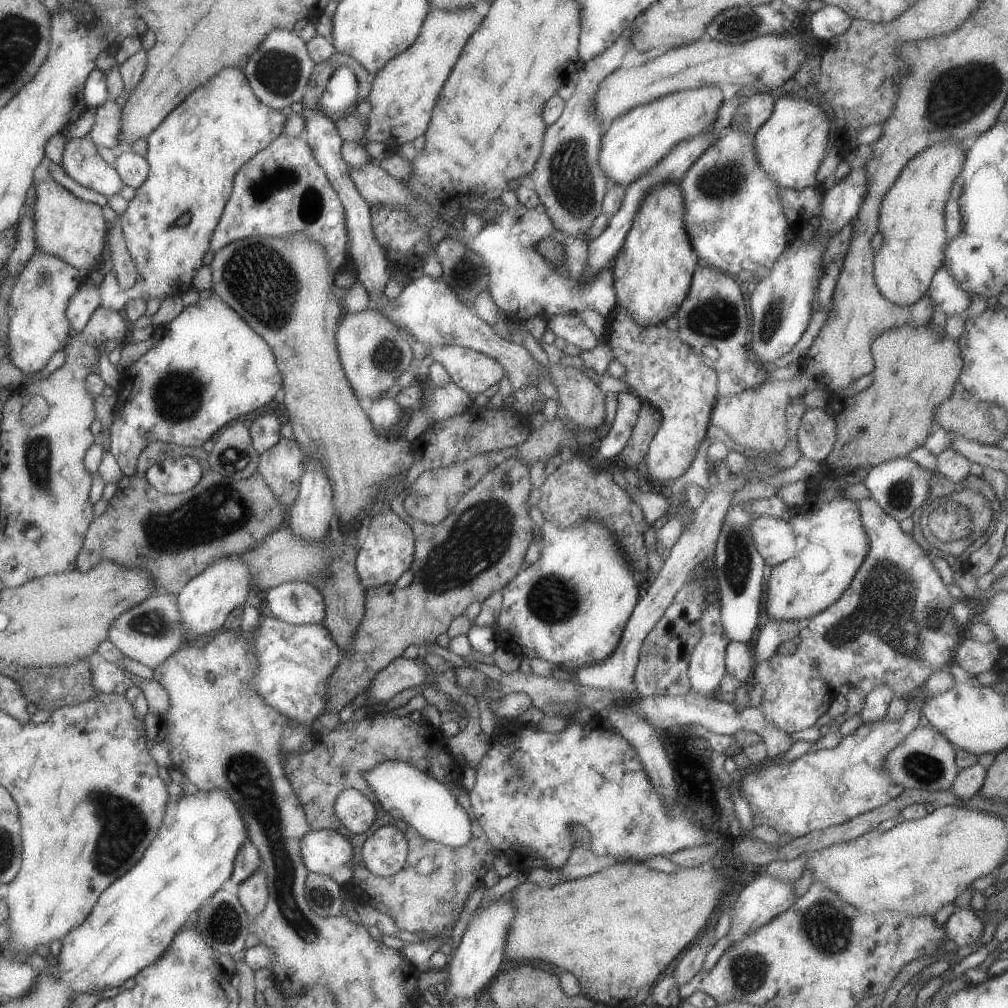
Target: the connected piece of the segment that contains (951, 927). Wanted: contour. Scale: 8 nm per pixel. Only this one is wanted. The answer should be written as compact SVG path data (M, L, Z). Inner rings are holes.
M967 908L956 914L953 913L943 927L946 928L947 938L958 947L978 946L982 942L985 923L974 914L971 908Z

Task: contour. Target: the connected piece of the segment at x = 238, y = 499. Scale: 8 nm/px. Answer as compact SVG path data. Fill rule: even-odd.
M154 442L148 446L139 457L135 474L130 477L124 475L118 481L117 494L108 503L106 512L94 519L86 532L84 546L77 557L77 570L87 572L100 560L110 560L126 568L128 566L144 568L152 574L159 593L171 593L177 596L192 578L208 570L208 566L212 566L214 562L226 556L239 556L246 550L252 550L270 532L274 532L276 528L287 523L282 502L278 500L278 496L274 496L274 492L258 470L245 480L228 479L210 469L208 453L204 450L182 448L188 454L186 457L196 459L201 465L202 477L197 486L174 495L160 493L148 483L147 471L150 468L150 462L157 464L160 462L160 456L166 456L166 448L172 448L172 444L164 444L164 450L160 442Z

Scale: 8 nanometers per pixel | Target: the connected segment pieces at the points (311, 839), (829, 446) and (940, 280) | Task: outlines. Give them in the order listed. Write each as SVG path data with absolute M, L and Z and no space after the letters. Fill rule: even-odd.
M331 829L308 830L300 840L300 856L308 872L332 878L340 887L349 885L354 866L353 846Z
M804 409L797 429L797 440L802 456L820 463L834 449L838 424L834 416L825 409Z
M943 267L936 272L927 294L934 302L934 309L942 310L948 317L965 312L975 296L962 290L954 280L954 274Z

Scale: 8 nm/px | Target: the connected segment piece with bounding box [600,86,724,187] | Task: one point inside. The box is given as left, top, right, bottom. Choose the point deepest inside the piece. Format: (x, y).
(634, 142)

